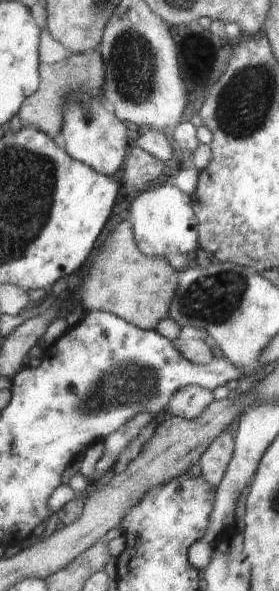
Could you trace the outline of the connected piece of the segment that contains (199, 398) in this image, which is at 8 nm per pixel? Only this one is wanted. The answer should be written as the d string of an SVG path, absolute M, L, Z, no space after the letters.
M186 385L170 397L166 409L176 417L192 420L200 417L214 400L214 391L198 385Z

